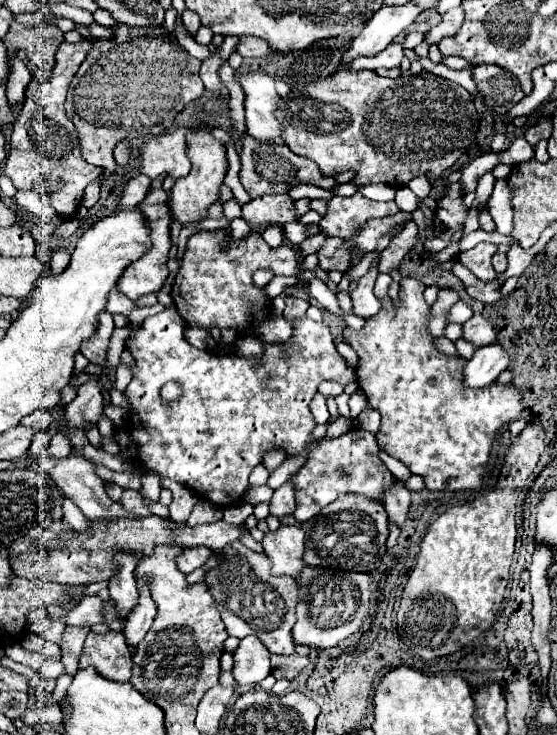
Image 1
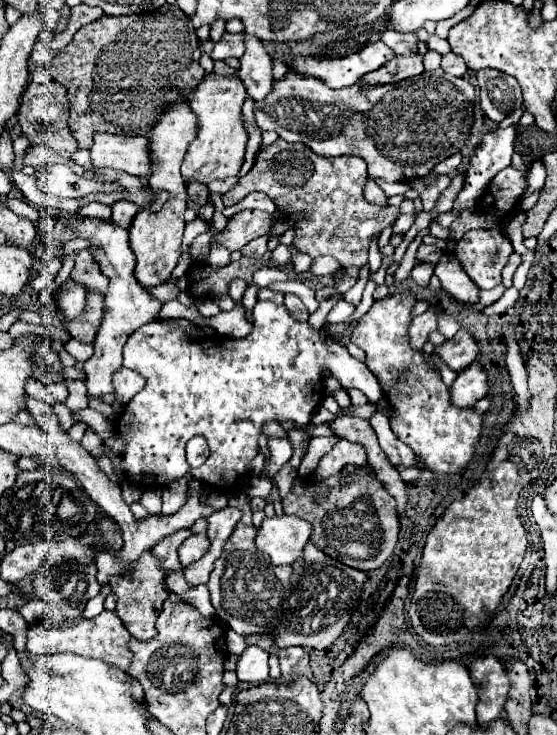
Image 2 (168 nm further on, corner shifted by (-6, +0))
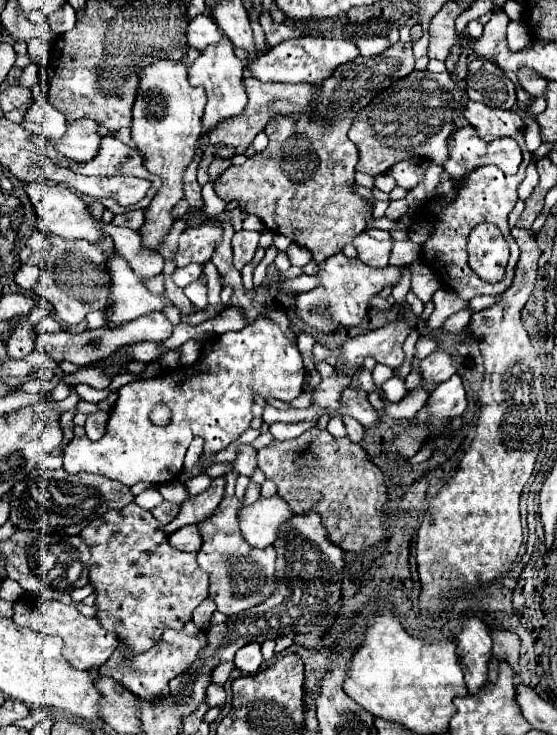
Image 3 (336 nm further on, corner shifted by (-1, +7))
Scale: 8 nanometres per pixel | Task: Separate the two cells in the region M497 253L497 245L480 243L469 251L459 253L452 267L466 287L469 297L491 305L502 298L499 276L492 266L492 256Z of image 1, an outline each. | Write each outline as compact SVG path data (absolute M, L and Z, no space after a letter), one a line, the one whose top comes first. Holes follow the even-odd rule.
M482 242L469 251L459 253L457 262L466 265L476 275L476 278L483 282L490 281L498 276L491 262L492 256L496 253L497 245Z
M459 262L454 264L451 271L464 283L469 297L482 302L483 305L497 303L502 298L499 276L494 277L490 281L483 282L481 279L476 278L476 275L466 265L462 265Z

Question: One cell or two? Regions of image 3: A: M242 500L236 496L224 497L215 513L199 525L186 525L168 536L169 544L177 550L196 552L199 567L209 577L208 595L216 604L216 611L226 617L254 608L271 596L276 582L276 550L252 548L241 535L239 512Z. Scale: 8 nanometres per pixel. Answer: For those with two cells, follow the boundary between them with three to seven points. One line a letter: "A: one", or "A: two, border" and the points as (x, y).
A: two, border (198, 525), (202, 543), (197, 552)

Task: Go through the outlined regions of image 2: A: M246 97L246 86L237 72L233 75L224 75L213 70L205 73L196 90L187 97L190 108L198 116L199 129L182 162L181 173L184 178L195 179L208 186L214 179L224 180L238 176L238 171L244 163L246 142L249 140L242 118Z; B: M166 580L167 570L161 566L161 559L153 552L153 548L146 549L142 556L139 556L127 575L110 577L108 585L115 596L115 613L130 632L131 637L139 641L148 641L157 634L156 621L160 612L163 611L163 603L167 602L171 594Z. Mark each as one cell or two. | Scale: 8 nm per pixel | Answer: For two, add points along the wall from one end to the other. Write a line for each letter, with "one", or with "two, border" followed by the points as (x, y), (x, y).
A: one
B: one

